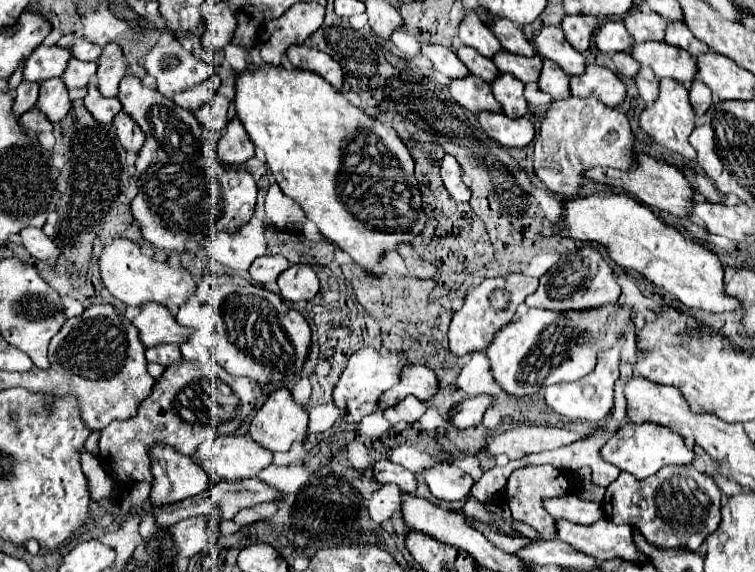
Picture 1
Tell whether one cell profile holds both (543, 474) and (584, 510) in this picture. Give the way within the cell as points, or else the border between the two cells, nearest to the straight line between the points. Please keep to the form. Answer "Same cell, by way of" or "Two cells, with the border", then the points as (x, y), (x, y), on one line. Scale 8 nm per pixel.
Two cells, with the border (557, 520), (554, 519), (554, 517), (552, 517), (552, 515), (550, 515), (550, 513), (546, 511), (546, 509), (544, 509), (543, 500), (576, 493)

